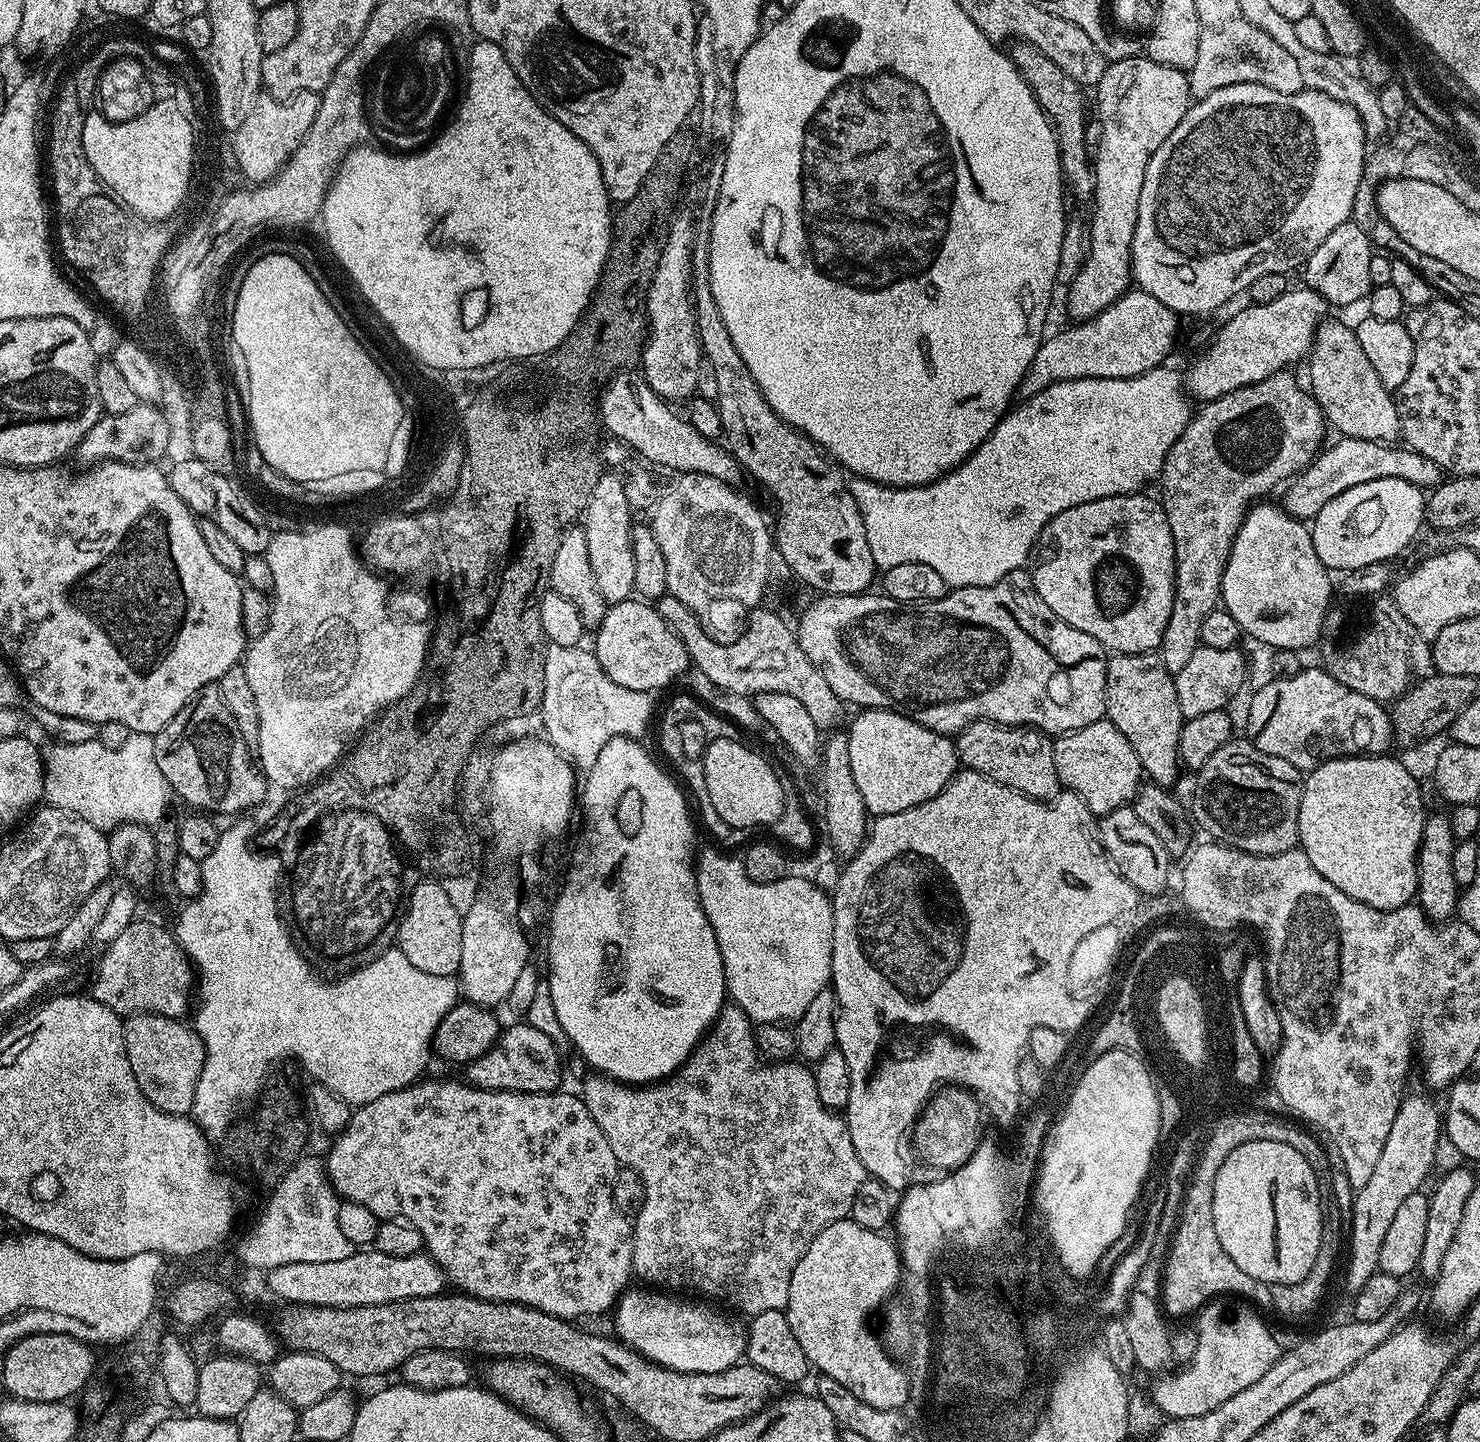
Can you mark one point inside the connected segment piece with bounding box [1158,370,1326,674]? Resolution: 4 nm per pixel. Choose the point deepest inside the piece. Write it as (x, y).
(1239, 447)

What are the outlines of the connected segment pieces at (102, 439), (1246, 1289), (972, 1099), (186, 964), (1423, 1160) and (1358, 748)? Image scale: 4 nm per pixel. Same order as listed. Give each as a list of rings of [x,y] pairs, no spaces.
[[[137,402],[134,410],[126,414],[101,415],[100,420],[82,438],[78,456],[87,462],[121,460],[124,464],[147,464],[156,459],[168,448],[172,432],[168,429],[169,417],[155,403]]]
[[[1244,1110],[1241,1117],[1236,1117],[1236,1120],[1228,1114],[1221,1116],[1220,1121],[1216,1120],[1212,1124],[1216,1134],[1212,1137],[1212,1143],[1208,1145],[1208,1151],[1203,1156],[1204,1160],[1194,1166],[1187,1181],[1184,1203],[1180,1206],[1180,1218],[1176,1221],[1170,1237],[1168,1254],[1162,1264],[1162,1308],[1169,1317],[1188,1316],[1192,1311],[1195,1313],[1203,1309],[1217,1298],[1239,1298],[1253,1305],[1271,1305],[1273,1289],[1266,1282],[1250,1278],[1250,1274],[1244,1273],[1230,1259],[1230,1254],[1222,1250],[1222,1242],[1218,1242],[1218,1234],[1214,1230],[1214,1178],[1222,1162],[1230,1158],[1230,1150],[1238,1150],[1238,1146],[1246,1146],[1246,1142],[1259,1140],[1286,1142],[1286,1146],[1294,1146],[1294,1150],[1298,1150],[1298,1154],[1302,1154],[1302,1158],[1310,1162],[1310,1170],[1314,1170],[1316,1175],[1320,1200],[1332,1200],[1338,1195],[1338,1189],[1332,1185],[1329,1149],[1323,1143],[1320,1145],[1311,1131],[1305,1130],[1299,1123],[1287,1124],[1286,1121],[1279,1120],[1276,1116],[1267,1116],[1264,1112]]]
[[[946,1086],[939,1089],[925,1104],[925,1108],[913,1125],[910,1138],[913,1155],[921,1160],[928,1160],[928,1164],[936,1164],[936,1168],[956,1168],[956,1164],[960,1164],[960,1160],[968,1161],[984,1139],[984,1133],[982,1133],[984,1112],[981,1101],[979,1104],[977,1100],[979,1100],[977,1095],[971,1089],[959,1086]]]
[[[137,918],[101,952],[104,953],[92,980],[90,995],[120,1017],[149,1012],[155,1016],[180,1018],[187,1008],[189,1011],[194,996],[194,969],[184,947],[169,929],[167,932],[160,924]]]
[[[1416,1092],[1405,1095],[1394,1114],[1394,1122],[1390,1125],[1390,1134],[1386,1134],[1386,1143],[1382,1146],[1382,1154],[1378,1154],[1378,1162],[1374,1162],[1374,1170],[1366,1186],[1355,1189],[1352,1200],[1352,1225],[1346,1228],[1346,1256],[1348,1252],[1348,1269],[1344,1272],[1344,1280],[1352,1290],[1361,1288],[1380,1266],[1378,1250],[1382,1250],[1382,1241],[1394,1213],[1402,1206],[1410,1194],[1421,1191],[1425,1186],[1424,1178],[1428,1171],[1433,1171],[1436,1159],[1436,1147],[1442,1135],[1442,1112],[1428,1096]]]
[[[1301,667],[1298,674],[1293,676],[1278,676],[1269,679],[1269,684],[1264,684],[1252,696],[1252,701],[1248,704],[1248,732],[1247,739],[1252,741],[1252,745],[1258,750],[1262,750],[1262,754],[1270,754],[1274,758],[1282,758],[1285,762],[1290,762],[1290,766],[1300,769],[1301,773],[1307,774],[1312,769],[1317,768],[1319,764],[1325,760],[1332,760],[1336,756],[1382,756],[1389,751],[1388,747],[1393,747],[1394,737],[1392,734],[1392,720],[1390,712],[1381,701],[1374,698],[1366,698],[1366,694],[1358,694],[1354,690],[1350,690],[1350,686],[1342,686],[1342,682],[1338,682],[1338,678],[1334,678],[1329,672],[1324,671],[1323,667],[1308,668]]]

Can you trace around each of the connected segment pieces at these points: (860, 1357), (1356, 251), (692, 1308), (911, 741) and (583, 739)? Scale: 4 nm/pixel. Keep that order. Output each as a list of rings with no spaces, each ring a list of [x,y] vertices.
[[[851,1218],[826,1226],[826,1230],[822,1230],[818,1238],[810,1242],[810,1250],[802,1254],[798,1266],[794,1266],[786,1311],[790,1330],[794,1330],[794,1338],[798,1338],[798,1346],[802,1346],[809,1365],[819,1375],[834,1378],[862,1402],[883,1411],[890,1411],[903,1409],[902,1406],[909,1403],[907,1374],[904,1368],[887,1356],[880,1344],[879,1335],[868,1325],[872,1312],[879,1313],[901,1287],[900,1253],[897,1251],[897,1245],[886,1237],[884,1232],[866,1230],[866,1226],[858,1226],[858,1222]]]
[[[1354,223],[1343,224],[1338,226],[1338,230],[1333,230],[1303,264],[1303,283],[1313,288],[1329,305],[1356,304],[1359,300],[1361,303],[1373,289],[1370,282],[1370,258],[1373,255],[1374,247],[1369,235]]]
[[[656,1290],[632,1291],[625,1291],[614,1309],[617,1332],[615,1335],[621,1344],[633,1348],[639,1356],[643,1356],[652,1364],[675,1372],[714,1374],[730,1370],[745,1359],[745,1329],[735,1328],[723,1316],[723,1311],[715,1312],[714,1309],[707,1308],[712,1307],[707,1303],[697,1302],[692,1298],[677,1298],[672,1294],[661,1294]]]
[[[869,708],[859,713],[860,717],[853,722],[852,728],[847,729],[848,741],[850,742],[850,770],[854,774],[854,783],[858,786],[858,791],[862,793],[862,802],[868,807],[869,813],[873,817],[885,816],[886,814],[898,814],[902,810],[910,810],[930,798],[934,798],[952,781],[953,776],[958,771],[958,761],[956,759],[956,745],[952,736],[943,736],[918,722],[914,722],[908,716],[903,716],[901,712],[891,712],[885,708]]]
[[[557,644],[547,649],[546,707],[543,709],[546,739],[577,769],[592,768],[598,762],[598,754],[602,754],[602,746],[615,736],[643,737],[656,708],[652,700],[655,700],[653,693],[626,690],[626,686],[610,682],[595,651],[588,649],[587,652],[584,646],[567,648]]]

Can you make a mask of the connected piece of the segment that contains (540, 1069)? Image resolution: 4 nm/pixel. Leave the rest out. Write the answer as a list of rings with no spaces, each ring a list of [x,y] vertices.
[[[519,1022],[503,1029],[496,1044],[482,1058],[467,1065],[467,1083],[475,1088],[485,1088],[495,1092],[555,1092],[561,1087],[560,1075],[564,1068],[560,1065],[561,1049],[554,1041],[536,1030],[534,1026]]]

